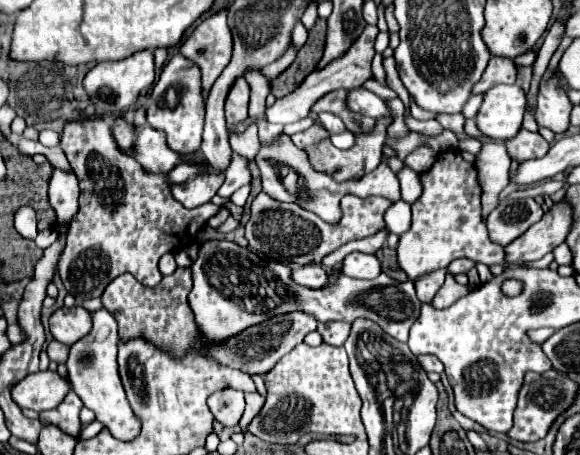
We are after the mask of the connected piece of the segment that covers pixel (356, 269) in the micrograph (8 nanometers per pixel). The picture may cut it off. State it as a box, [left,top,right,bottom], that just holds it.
[342,253,382,279]

